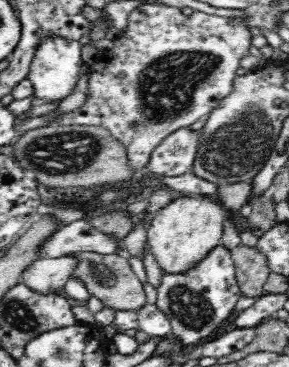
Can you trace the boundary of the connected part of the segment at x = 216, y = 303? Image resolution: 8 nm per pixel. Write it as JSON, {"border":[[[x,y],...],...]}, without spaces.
{"border":[[[218,244],[200,260],[194,268],[188,268],[180,274],[163,272],[161,283],[156,288],[155,305],[166,314],[172,324],[171,336],[178,339],[180,346],[204,342],[207,337],[215,336],[232,317],[234,305],[240,297],[241,288],[235,277],[235,266],[231,251]]]}

